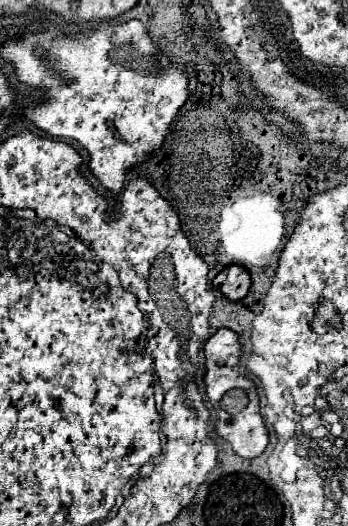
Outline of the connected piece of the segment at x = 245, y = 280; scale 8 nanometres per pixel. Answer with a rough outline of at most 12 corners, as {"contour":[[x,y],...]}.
{"contour":[[228,265],[212,285],[228,299],[248,295],[250,273],[240,265]]}

